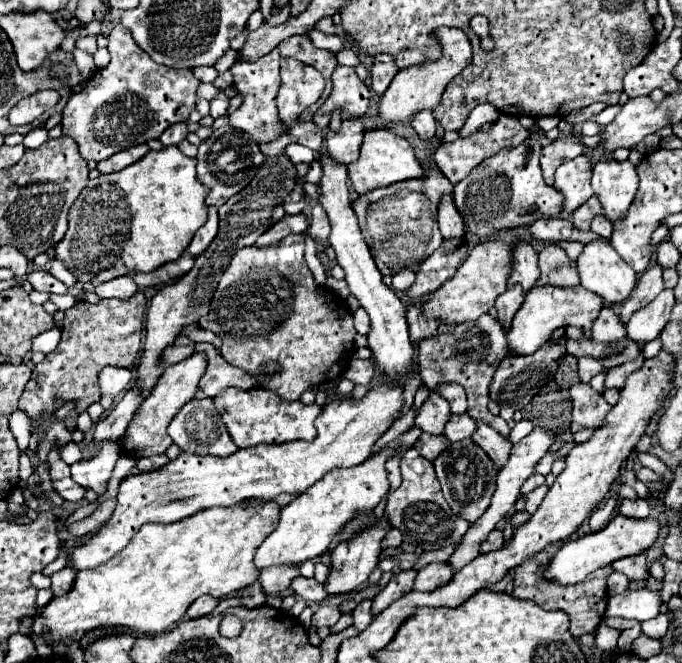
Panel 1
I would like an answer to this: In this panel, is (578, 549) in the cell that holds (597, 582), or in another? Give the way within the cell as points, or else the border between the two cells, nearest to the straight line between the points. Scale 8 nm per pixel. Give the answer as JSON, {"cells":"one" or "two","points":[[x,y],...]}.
{"cells":"two","points":[[563,544],[543,572],[543,576],[551,582],[556,582],[561,586],[577,584],[577,582],[582,582],[594,571],[611,565]]}

